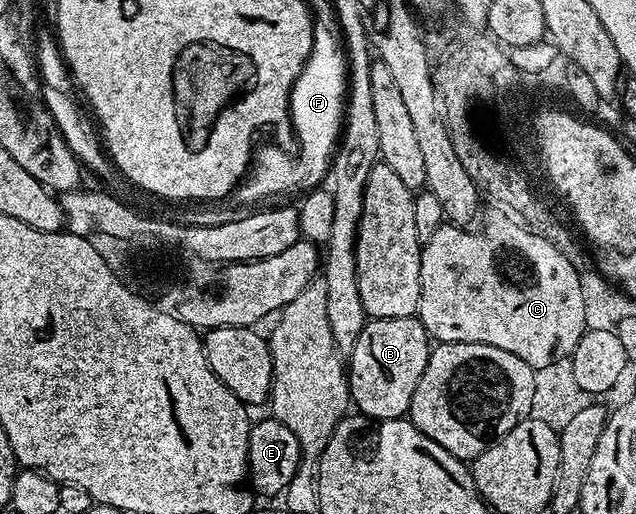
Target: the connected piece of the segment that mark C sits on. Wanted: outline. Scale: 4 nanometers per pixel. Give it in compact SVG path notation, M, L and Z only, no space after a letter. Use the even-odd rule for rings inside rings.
M507 221L504 225L491 225L487 233L470 233L470 228L450 223L440 225L419 254L421 295L417 316L427 329L428 338L436 342L464 341L501 347L501 351L525 359L537 370L555 360L570 358L587 329L586 299L578 271L552 238L542 237L534 233L534 228L520 224Z

